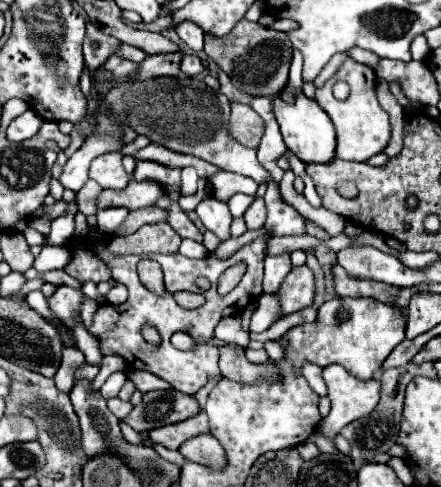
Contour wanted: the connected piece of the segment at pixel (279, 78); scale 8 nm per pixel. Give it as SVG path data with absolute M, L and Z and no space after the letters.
M240 20L224 38L206 36L204 54L214 60L242 92L250 96L274 96L288 82L292 58L292 46L288 46L288 38L284 38L284 32L268 30L256 22Z

